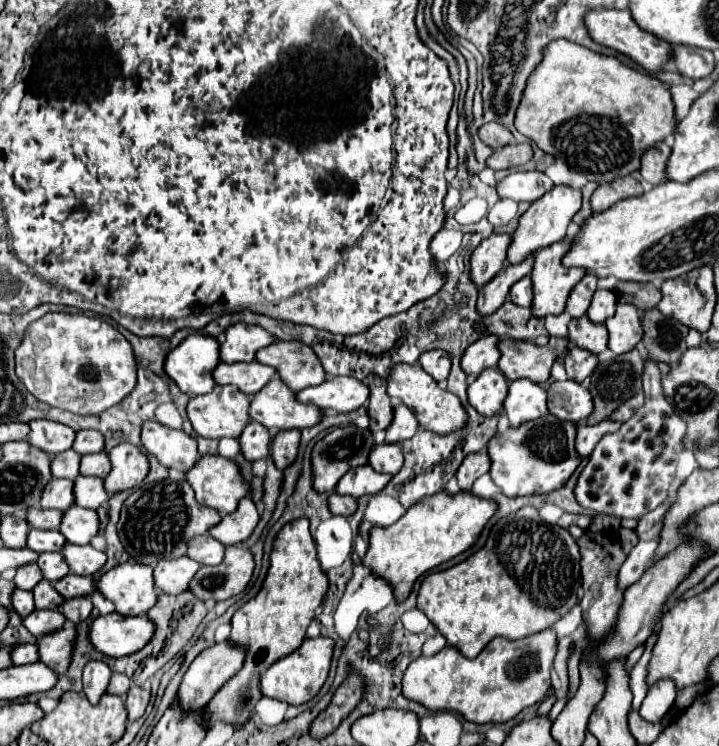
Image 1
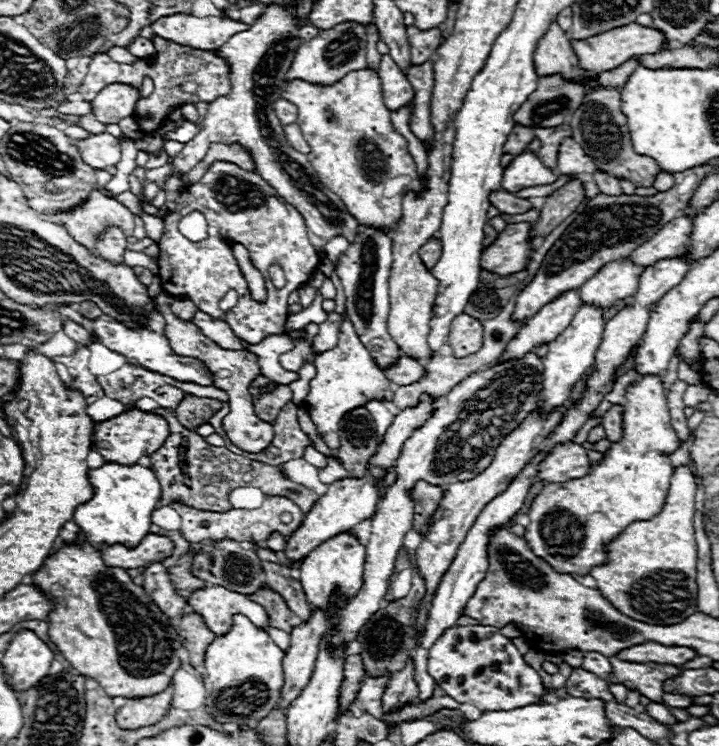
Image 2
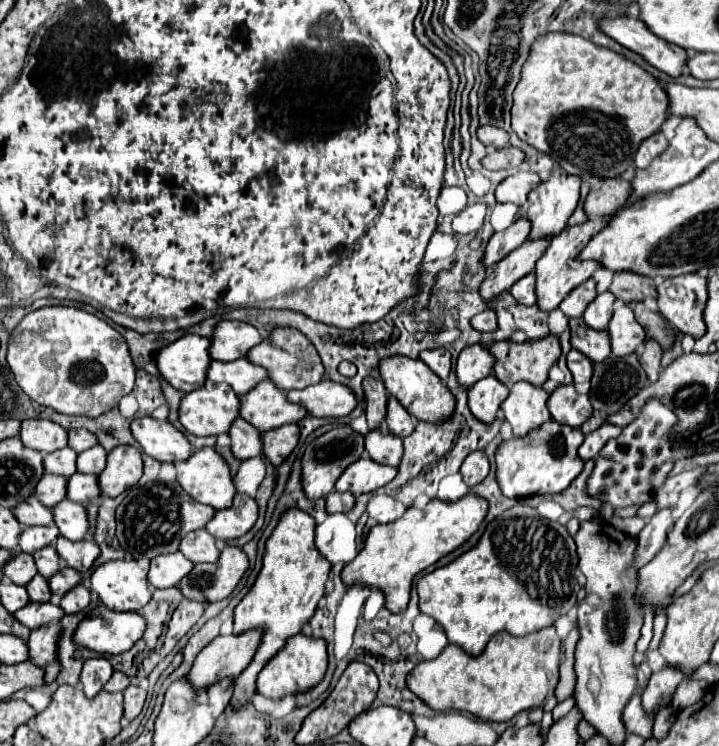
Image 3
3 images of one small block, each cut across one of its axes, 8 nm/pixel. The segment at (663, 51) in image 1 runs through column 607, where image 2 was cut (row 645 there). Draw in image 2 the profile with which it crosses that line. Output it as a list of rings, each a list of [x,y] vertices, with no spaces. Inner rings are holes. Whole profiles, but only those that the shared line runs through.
[[[18,632],[2,658],[6,684],[14,686],[14,690],[18,692],[36,686],[44,676],[48,676],[52,660],[54,652],[34,632]]]

